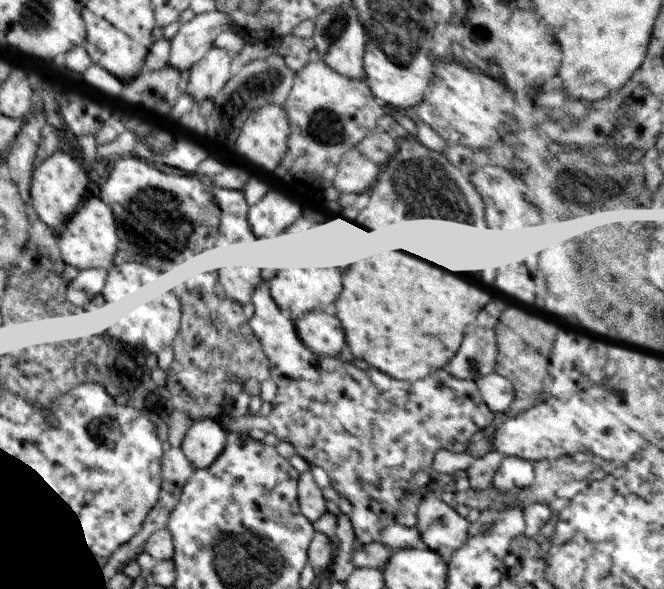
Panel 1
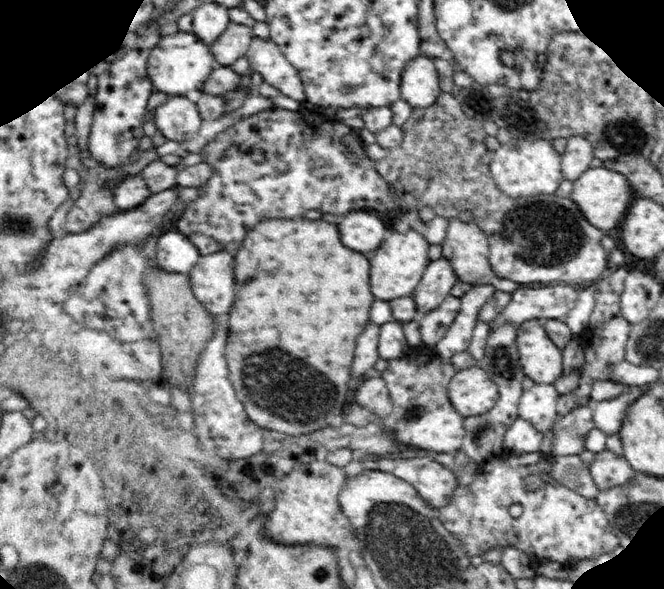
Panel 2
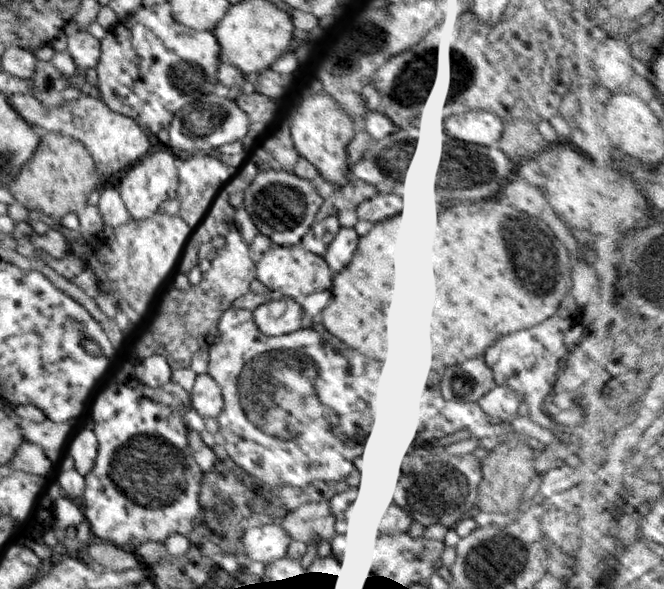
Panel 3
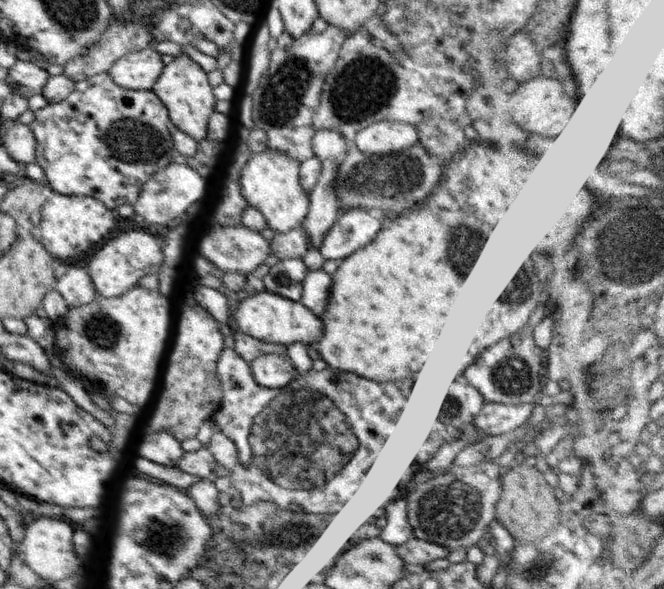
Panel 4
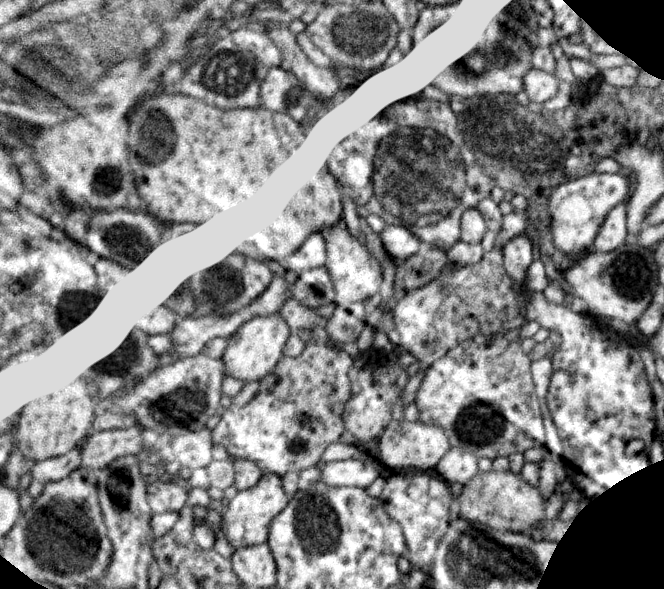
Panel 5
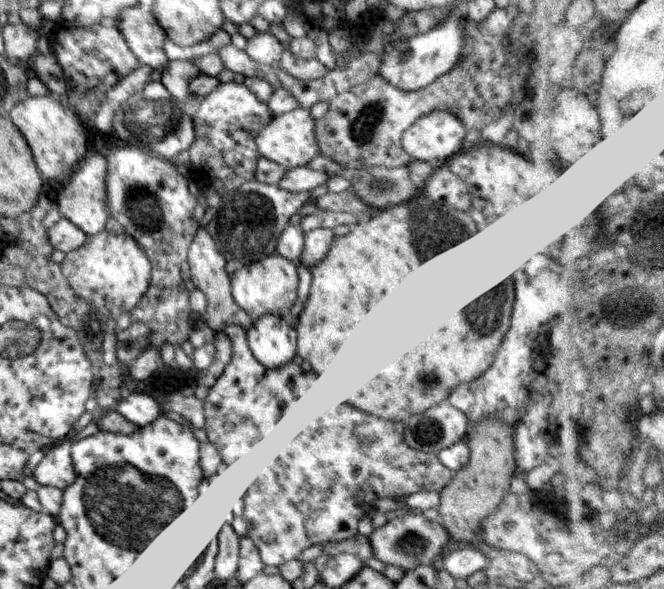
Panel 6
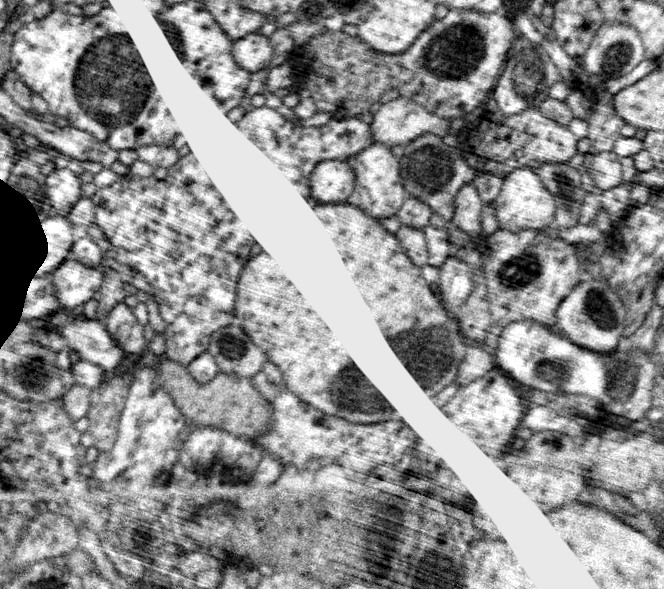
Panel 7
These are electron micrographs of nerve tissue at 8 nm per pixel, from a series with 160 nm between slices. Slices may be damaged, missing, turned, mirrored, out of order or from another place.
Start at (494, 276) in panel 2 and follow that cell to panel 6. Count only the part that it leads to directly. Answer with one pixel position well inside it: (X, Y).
(208, 268)

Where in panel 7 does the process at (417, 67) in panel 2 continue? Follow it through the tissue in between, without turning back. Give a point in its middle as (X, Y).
(252, 53)

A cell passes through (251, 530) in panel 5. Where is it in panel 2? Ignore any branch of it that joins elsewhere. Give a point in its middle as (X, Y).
(652, 443)

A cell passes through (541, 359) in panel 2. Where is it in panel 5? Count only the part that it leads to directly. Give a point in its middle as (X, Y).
(286, 420)

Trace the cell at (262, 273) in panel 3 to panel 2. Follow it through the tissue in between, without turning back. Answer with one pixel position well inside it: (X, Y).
(396, 264)

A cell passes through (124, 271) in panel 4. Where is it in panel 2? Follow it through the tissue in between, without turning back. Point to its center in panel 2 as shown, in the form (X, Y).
(601, 195)

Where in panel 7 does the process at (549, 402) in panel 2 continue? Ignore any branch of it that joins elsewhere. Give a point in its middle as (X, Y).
(604, 168)

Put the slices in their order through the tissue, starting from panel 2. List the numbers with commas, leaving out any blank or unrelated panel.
2, 1, 7, 6, 3, 4, 5

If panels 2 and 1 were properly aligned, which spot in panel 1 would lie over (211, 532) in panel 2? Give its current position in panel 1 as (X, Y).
(554, 122)

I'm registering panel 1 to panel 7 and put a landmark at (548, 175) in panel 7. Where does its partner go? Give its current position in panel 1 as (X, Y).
(233, 136)

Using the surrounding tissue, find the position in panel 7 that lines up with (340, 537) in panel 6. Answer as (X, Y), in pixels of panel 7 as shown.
(116, 268)

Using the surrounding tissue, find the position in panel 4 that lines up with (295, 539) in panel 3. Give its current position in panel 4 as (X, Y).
(340, 588)

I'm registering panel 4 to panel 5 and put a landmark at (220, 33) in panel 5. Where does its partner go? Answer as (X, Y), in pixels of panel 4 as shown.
(552, 397)

